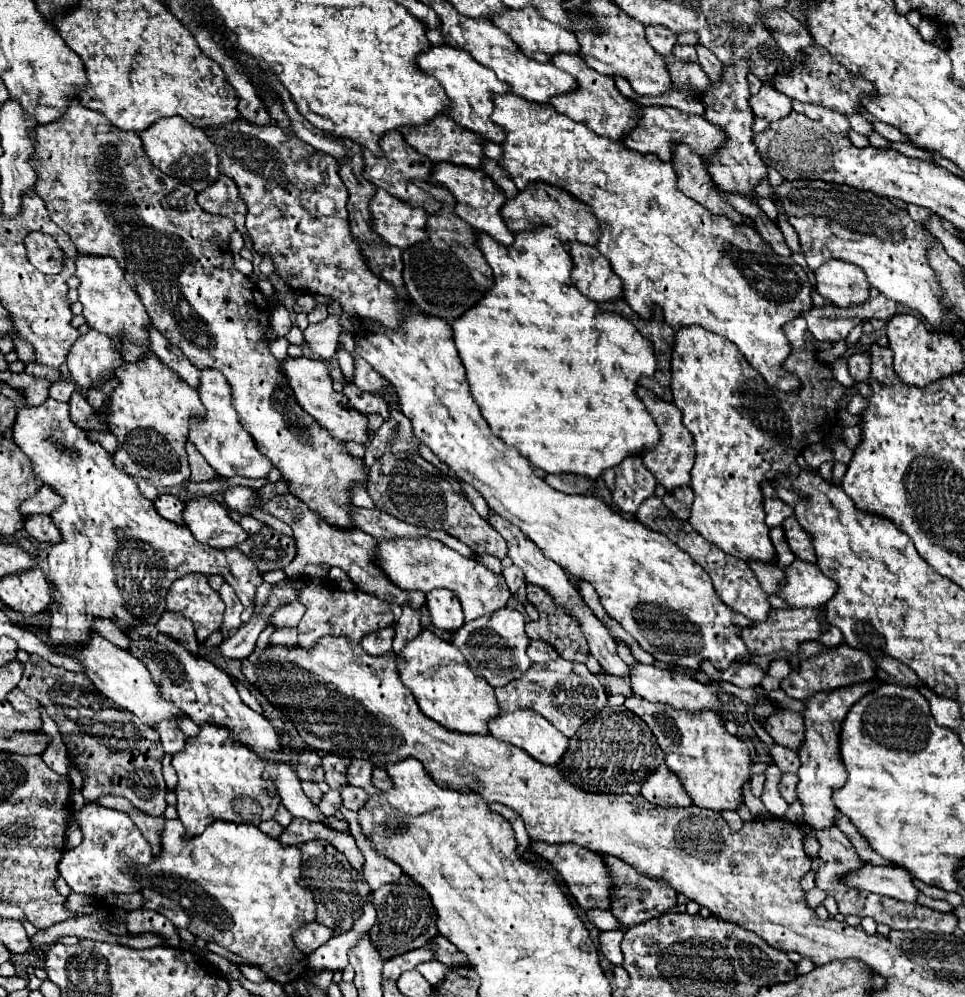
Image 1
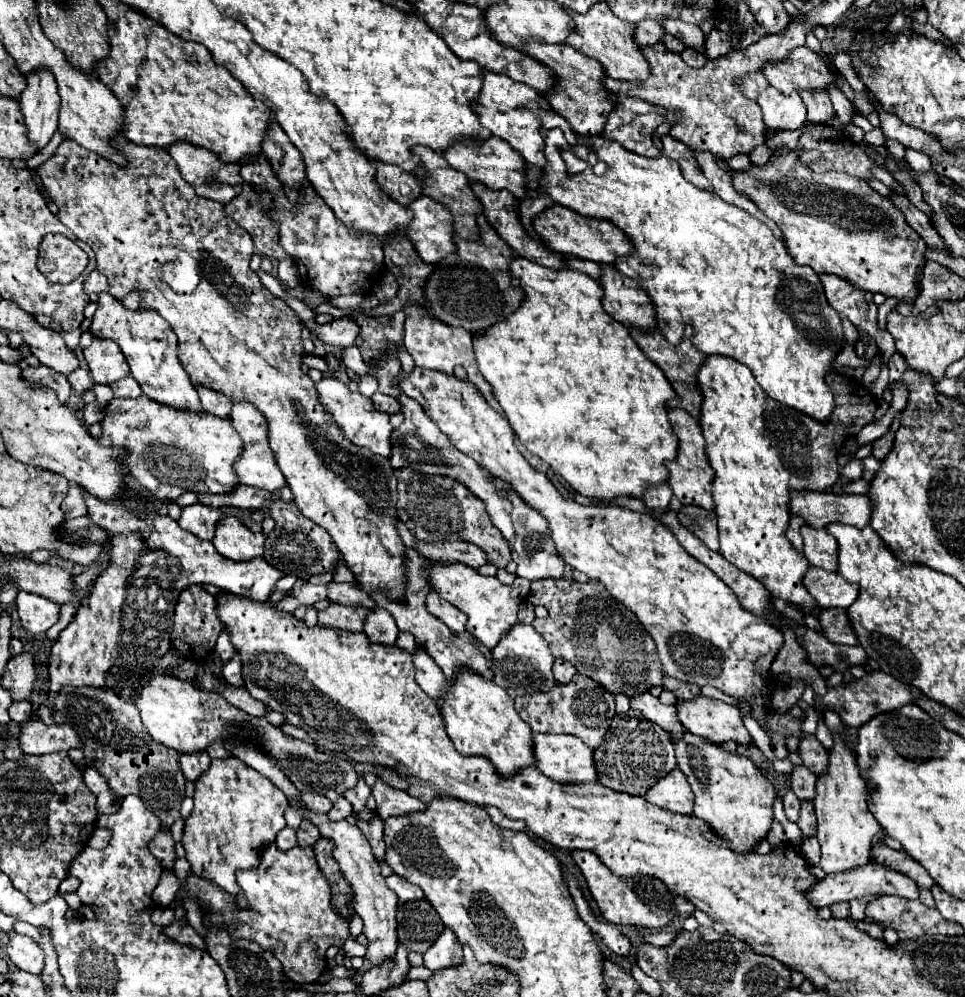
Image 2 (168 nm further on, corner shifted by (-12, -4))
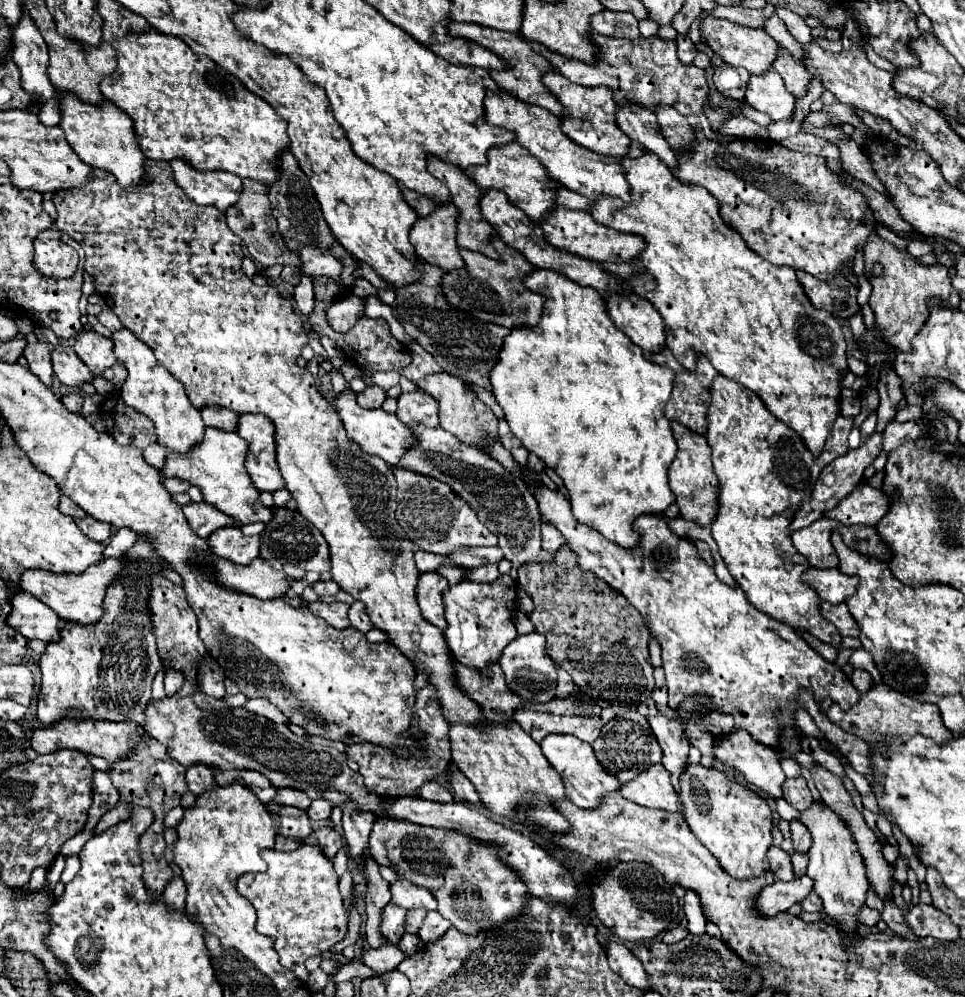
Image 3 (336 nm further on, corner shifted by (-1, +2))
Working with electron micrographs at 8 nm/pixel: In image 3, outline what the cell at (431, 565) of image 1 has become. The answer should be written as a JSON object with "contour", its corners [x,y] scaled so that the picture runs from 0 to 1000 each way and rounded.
{"contour":[[[518,578],[514,584],[493,586],[479,582],[462,594],[462,644],[470,660],[495,674],[518,662],[520,652],[537,638],[533,628],[535,616],[535,586],[528,578]]]}

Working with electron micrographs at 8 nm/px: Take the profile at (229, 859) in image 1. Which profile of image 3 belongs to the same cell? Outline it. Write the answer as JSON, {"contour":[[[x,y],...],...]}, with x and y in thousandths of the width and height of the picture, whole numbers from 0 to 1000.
{"contour":[[[313,847],[305,855],[286,855],[286,853],[274,853],[272,861],[278,867],[278,873],[272,877],[255,877],[253,881],[247,881],[247,895],[257,901],[267,917],[265,933],[274,939],[280,939],[286,943],[286,955],[290,959],[292,969],[301,971],[311,983],[319,983],[319,975],[315,971],[315,965],[321,959],[332,959],[334,955],[340,955],[346,947],[354,945],[361,935],[361,915],[356,911],[356,901],[350,893],[350,877],[344,871],[344,863],[340,863],[332,849]]]}

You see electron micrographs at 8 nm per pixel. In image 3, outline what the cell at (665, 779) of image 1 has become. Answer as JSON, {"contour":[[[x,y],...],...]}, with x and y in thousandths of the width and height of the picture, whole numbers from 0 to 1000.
{"contour":[[[686,766],[672,768],[657,782],[649,784],[642,796],[661,808],[703,814],[703,800],[696,792],[692,772],[688,772]]]}

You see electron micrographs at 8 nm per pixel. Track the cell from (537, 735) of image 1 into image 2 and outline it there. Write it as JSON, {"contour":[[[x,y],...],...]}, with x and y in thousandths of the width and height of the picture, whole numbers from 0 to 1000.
{"contour":[[[552,736],[554,768],[569,780],[594,786],[617,784],[615,750],[608,750],[598,738]]]}

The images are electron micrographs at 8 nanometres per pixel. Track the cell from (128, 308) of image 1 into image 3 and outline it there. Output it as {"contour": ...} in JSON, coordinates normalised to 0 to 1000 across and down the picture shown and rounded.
{"contour":[[[126,329],[118,333],[118,347],[120,359],[131,363],[133,369],[133,379],[124,389],[124,397],[131,407],[137,407],[141,413],[160,423],[164,445],[172,447],[178,453],[195,455],[203,445],[209,443],[213,427],[207,419],[207,413],[195,403],[191,387],[187,387],[187,383],[182,383],[182,379],[178,379],[178,375],[160,359],[158,351],[153,351],[153,347],[147,347],[147,343],[133,331]]]}

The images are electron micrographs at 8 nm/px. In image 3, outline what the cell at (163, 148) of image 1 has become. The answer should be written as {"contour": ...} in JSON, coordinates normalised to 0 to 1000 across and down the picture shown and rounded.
{"contour":[[[178,162],[178,171],[182,185],[199,203],[207,207],[222,207],[232,213],[247,203],[247,197],[251,193],[251,181],[242,175],[232,175],[226,171],[203,175],[203,171],[195,171],[191,162]]]}

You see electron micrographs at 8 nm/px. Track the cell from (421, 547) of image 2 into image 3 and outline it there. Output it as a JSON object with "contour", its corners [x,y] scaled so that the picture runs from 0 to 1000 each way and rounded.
{"contour":[[[510,548],[510,550],[481,550],[477,554],[466,556],[466,562],[475,568],[481,568],[481,570],[493,570],[493,568],[499,568],[504,564],[516,566],[520,560],[522,560],[522,554],[516,548]]]}

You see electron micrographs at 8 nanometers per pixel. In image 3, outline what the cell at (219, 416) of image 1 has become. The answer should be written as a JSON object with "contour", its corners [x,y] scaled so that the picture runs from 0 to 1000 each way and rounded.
{"contour":[[[253,415],[249,417],[247,435],[259,445],[255,471],[263,481],[267,491],[282,493],[282,471],[286,465],[286,441],[284,441],[284,425],[282,421],[269,415]]]}

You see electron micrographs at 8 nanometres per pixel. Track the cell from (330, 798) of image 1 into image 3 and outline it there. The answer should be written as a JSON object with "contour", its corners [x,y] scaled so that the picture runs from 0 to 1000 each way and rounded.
{"contour":[[[327,802],[327,804],[323,804],[323,806],[319,808],[317,816],[319,816],[321,822],[330,824],[330,822],[338,822],[338,820],[342,820],[342,812],[344,812],[344,808],[340,808],[340,804],[332,804],[332,802]]]}

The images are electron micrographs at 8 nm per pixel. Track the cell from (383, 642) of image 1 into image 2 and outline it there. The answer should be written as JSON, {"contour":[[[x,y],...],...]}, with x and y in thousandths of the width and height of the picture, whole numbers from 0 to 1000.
{"contour":[[[389,608],[389,614],[380,620],[380,626],[376,632],[382,642],[387,642],[389,646],[397,646],[397,648],[409,646],[413,638],[413,630],[407,618],[399,610],[393,610],[393,608]]]}

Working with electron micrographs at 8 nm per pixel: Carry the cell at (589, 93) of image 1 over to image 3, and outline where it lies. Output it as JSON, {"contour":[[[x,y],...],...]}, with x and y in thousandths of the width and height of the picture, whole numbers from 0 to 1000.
{"contour":[[[466,22],[464,24],[464,34],[470,38],[481,38],[485,42],[497,44],[502,48],[506,48],[508,52],[512,52],[516,58],[520,58],[524,62],[526,68],[522,70],[508,70],[510,80],[516,84],[516,88],[524,90],[526,94],[531,94],[533,98],[547,102],[547,104],[555,104],[562,106],[566,110],[572,110],[572,114],[578,116],[580,112],[580,102],[576,102],[576,98],[572,98],[572,94],[568,94],[568,90],[564,90],[564,84],[560,82],[560,74],[562,72],[570,72],[572,66],[566,58],[560,58],[560,54],[549,50],[549,44],[535,32],[535,34],[526,34],[526,32],[518,32],[518,30],[506,30],[502,26],[489,26],[483,22]]]}

